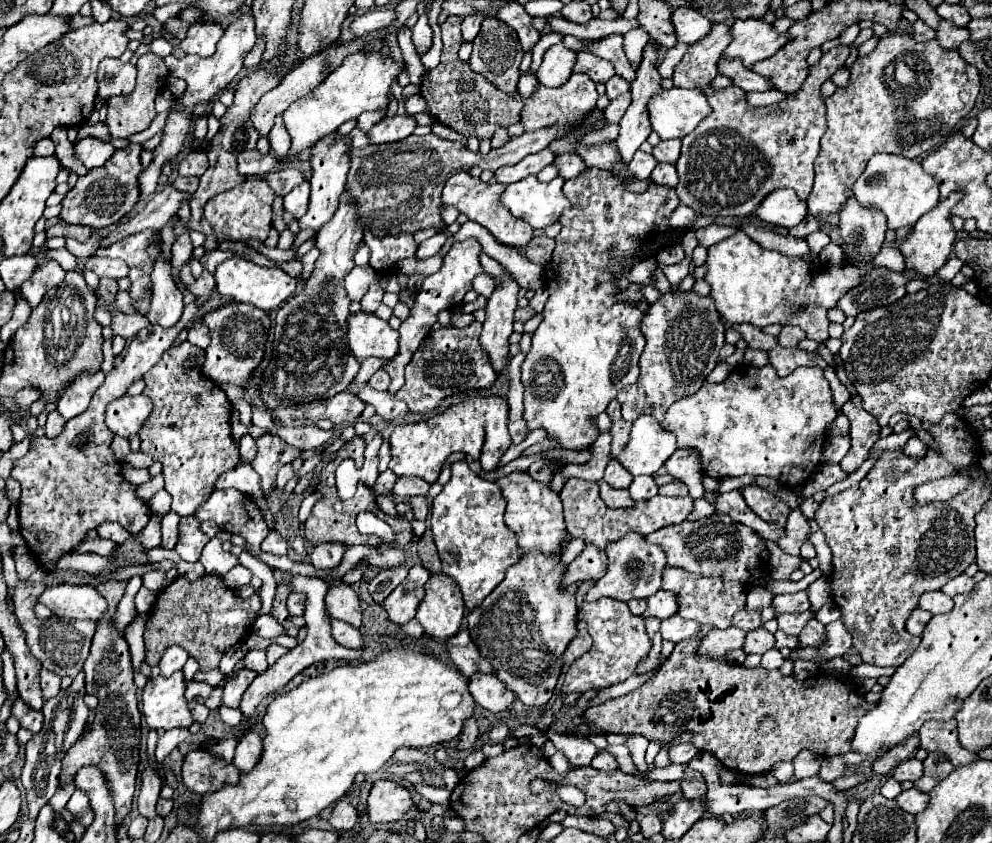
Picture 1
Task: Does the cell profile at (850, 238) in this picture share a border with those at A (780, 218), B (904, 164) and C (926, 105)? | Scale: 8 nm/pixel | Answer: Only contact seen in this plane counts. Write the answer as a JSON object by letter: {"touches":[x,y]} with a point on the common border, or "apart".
{"A":"apart","B":{"touches":[875,209]},"C":{"touches":[846,203]}}

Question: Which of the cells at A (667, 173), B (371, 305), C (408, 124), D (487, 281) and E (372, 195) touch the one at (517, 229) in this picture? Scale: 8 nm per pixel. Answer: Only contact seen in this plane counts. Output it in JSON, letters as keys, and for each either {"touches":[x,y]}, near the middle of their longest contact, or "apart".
{"A":"apart","B":"apart","C":"apart","D":"apart","E":{"touches":[446,181]}}

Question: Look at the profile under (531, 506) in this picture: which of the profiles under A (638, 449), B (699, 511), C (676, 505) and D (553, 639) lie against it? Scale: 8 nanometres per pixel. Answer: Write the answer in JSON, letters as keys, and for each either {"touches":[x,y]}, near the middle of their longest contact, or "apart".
{"A":"apart","B":"apart","C":{"touches":[563,516]},"D":{"touches":[541,553]}}

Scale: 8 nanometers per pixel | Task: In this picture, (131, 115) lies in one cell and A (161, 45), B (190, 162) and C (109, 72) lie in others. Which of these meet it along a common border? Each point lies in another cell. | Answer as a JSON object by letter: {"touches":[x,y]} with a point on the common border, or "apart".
{"A":{"touches":[156,54]},"B":"apart","C":{"touches":[133,88]}}

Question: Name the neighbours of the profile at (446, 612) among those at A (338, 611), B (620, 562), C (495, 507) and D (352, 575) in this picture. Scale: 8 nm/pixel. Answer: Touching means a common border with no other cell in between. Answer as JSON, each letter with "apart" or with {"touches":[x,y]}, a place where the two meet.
{"A":"apart","B":"apart","C":{"touches":[459,589]},"D":"apart"}

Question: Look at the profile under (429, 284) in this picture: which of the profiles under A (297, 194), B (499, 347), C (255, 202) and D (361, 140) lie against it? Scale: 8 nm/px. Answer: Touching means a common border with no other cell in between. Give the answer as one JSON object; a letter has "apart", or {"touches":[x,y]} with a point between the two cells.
{"A":"apart","B":{"touches":[479,261]},"C":"apart","D":"apart"}

